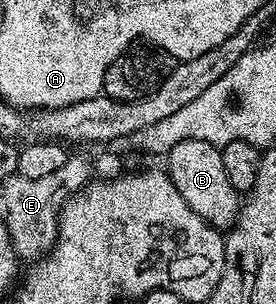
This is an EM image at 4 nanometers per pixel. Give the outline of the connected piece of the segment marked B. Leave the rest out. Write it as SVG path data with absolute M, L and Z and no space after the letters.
M182 139L166 155L166 172L172 178L178 195L197 215L207 221L209 226L221 231L231 230L240 217L242 208L241 194L237 193L230 175L226 175L226 163L222 163L221 146L211 145L202 139Z

